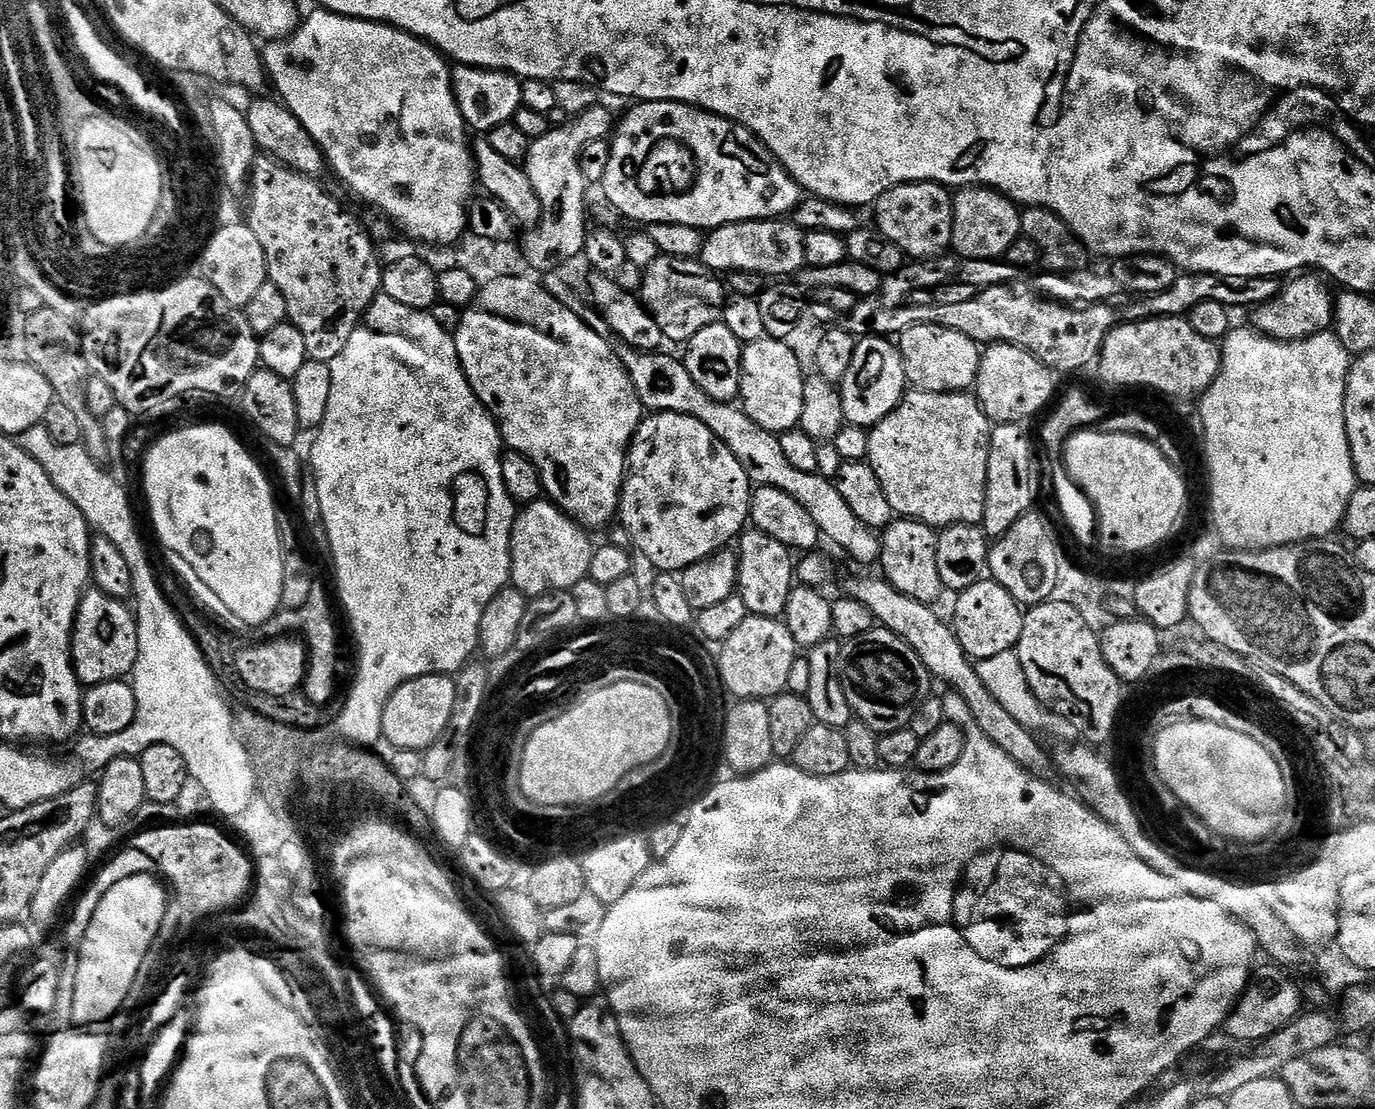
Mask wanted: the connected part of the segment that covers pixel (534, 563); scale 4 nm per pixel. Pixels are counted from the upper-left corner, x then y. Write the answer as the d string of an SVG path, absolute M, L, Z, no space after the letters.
M551 499L527 501L517 511L512 527L512 572L521 572L524 576L552 576L578 563L584 556L583 530L568 512Z

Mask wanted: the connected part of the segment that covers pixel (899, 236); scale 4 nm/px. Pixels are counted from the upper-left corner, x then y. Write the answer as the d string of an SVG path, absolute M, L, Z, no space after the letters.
M913 180L894 184L876 197L875 227L912 258L935 258L952 246L952 205L954 196L934 180Z

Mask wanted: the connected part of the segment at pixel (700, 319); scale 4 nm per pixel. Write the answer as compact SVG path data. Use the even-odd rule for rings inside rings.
M661 254L653 264L649 264L644 274L642 299L645 308L658 322L665 341L683 345L698 330L706 330L706 326L717 323L724 315L726 291L720 285L721 278L691 256Z

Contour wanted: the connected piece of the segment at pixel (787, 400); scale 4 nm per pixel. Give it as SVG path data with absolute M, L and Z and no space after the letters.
M765 338L743 345L742 378L739 403L744 412L767 432L788 432L797 427L802 418L802 390L806 371L800 365L791 343Z

